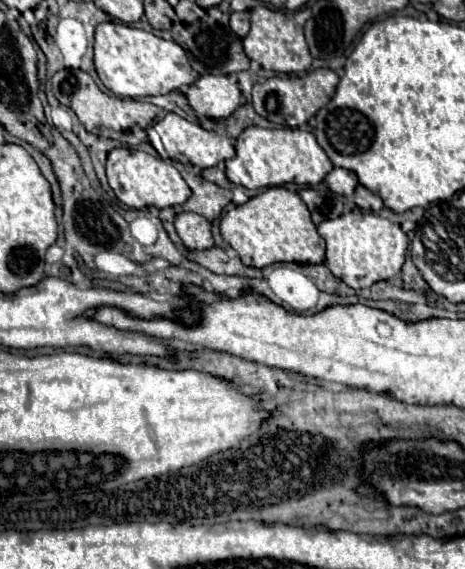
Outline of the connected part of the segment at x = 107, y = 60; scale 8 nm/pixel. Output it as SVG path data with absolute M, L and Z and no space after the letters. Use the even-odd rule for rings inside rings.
M106 21L94 33L94 67L102 85L118 97L166 95L174 89L190 85L196 75L188 63L186 51L174 41L164 41L154 33L130 27L118 21Z

